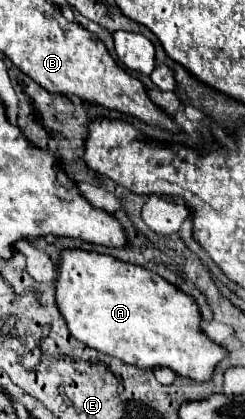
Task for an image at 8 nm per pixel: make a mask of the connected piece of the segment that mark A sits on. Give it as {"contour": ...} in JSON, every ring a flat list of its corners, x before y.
{"contour":[[66,248,60,252,56,306,70,334,86,346,138,368,168,366,176,374,204,382,226,350,200,330,200,312,192,296,158,274,114,256]]}

